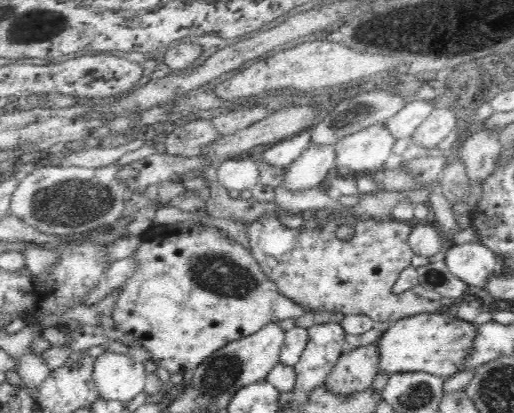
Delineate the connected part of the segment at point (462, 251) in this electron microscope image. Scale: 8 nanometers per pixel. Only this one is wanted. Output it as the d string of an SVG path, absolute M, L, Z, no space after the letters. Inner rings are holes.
M481 243L454 244L444 257L447 268L467 285L483 288L484 281L495 272L496 254Z

